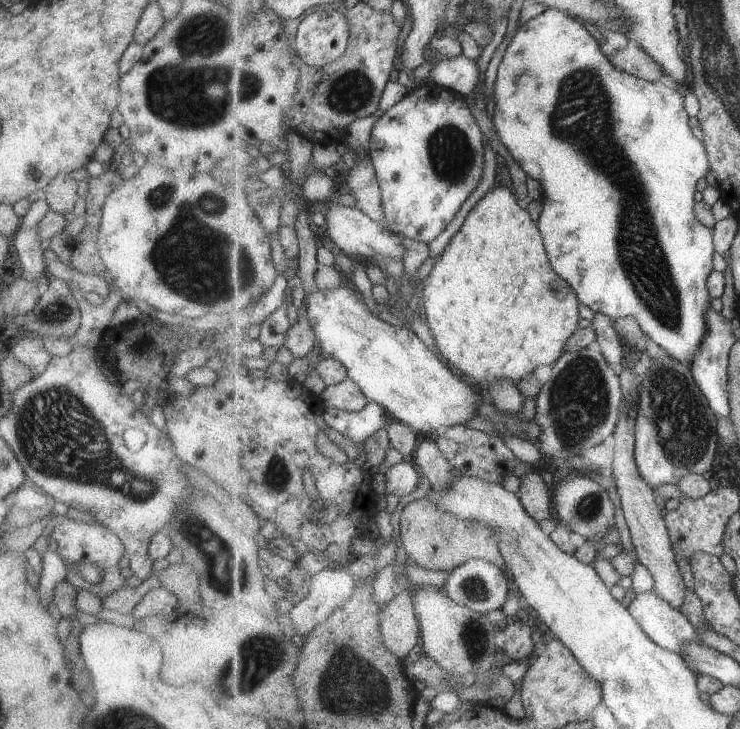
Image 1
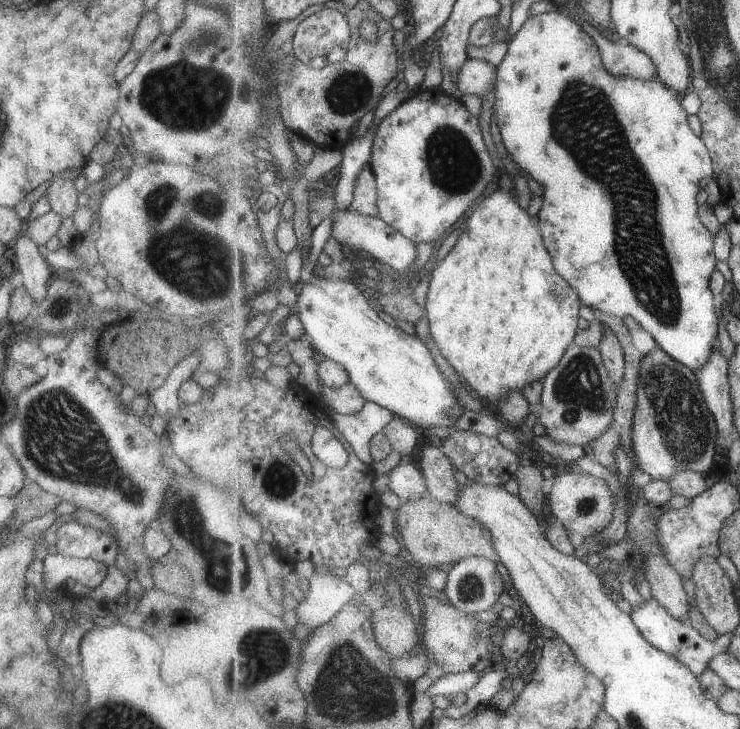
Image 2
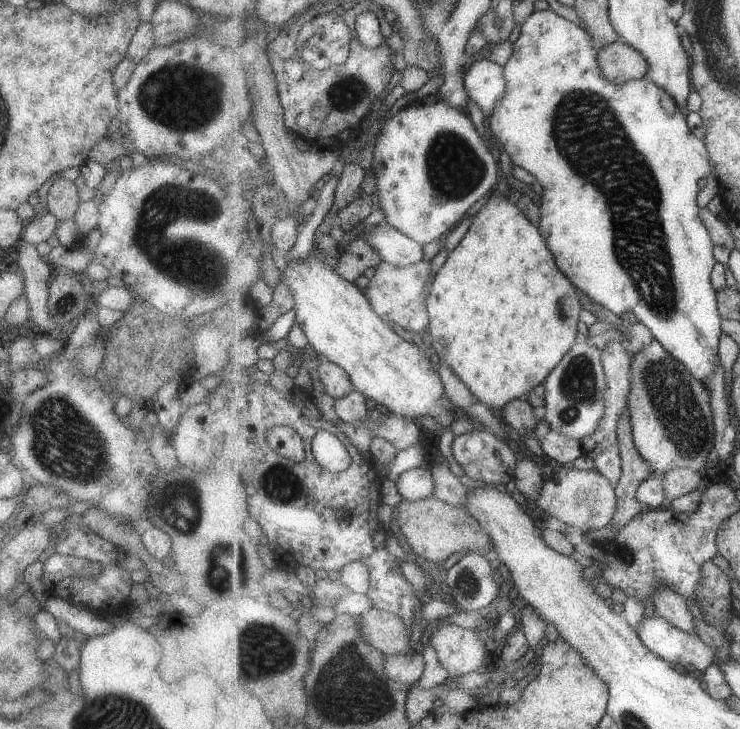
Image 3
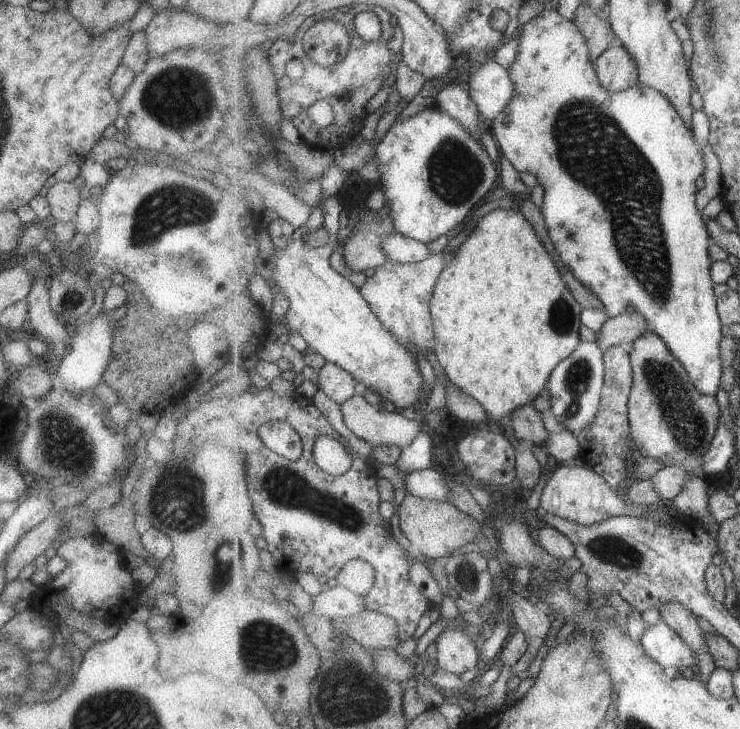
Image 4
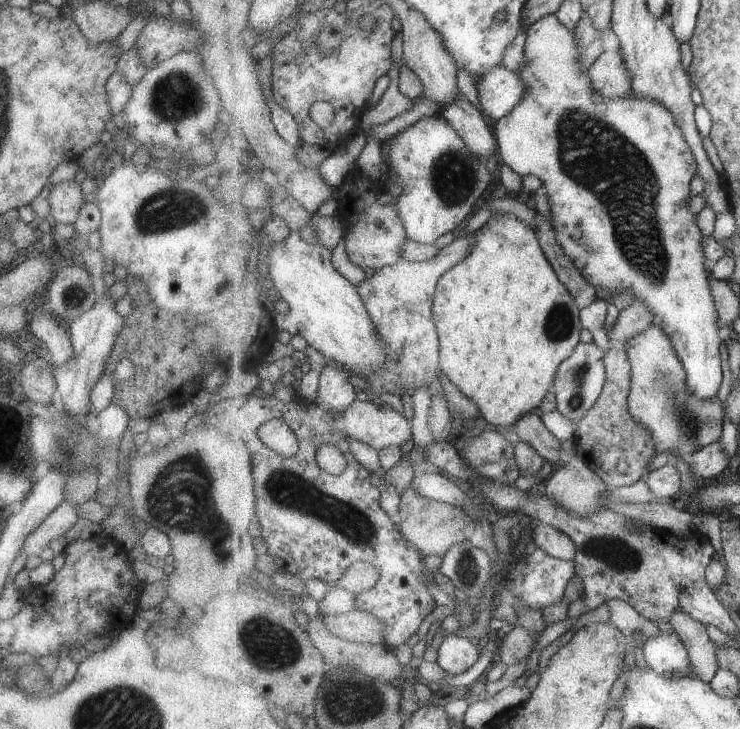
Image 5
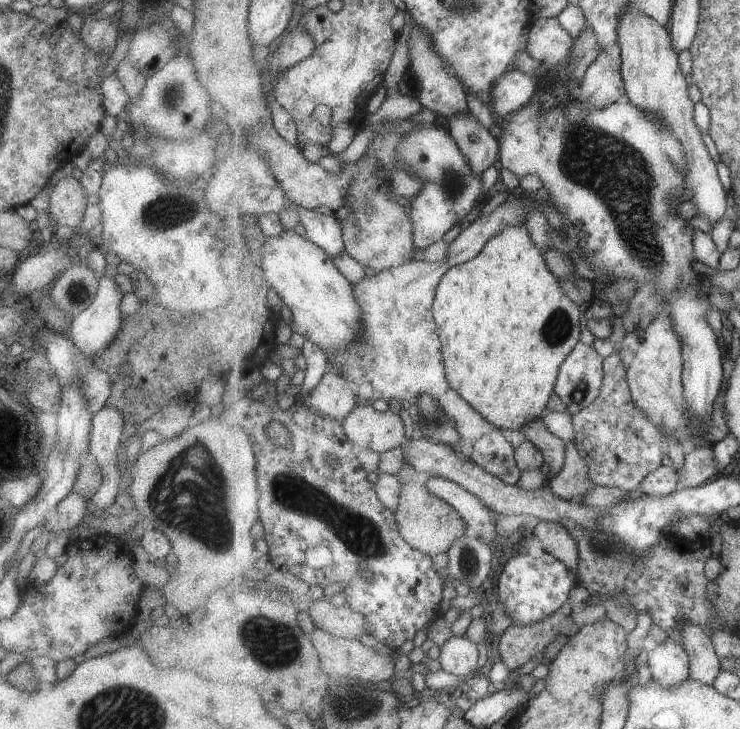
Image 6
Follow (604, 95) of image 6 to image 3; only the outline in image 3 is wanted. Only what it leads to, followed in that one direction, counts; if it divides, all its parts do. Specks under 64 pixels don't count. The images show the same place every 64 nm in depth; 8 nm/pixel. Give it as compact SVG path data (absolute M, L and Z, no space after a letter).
M622 40L610 42L599 48L599 64L603 76L613 84L645 79L649 72L649 64L645 56Z

